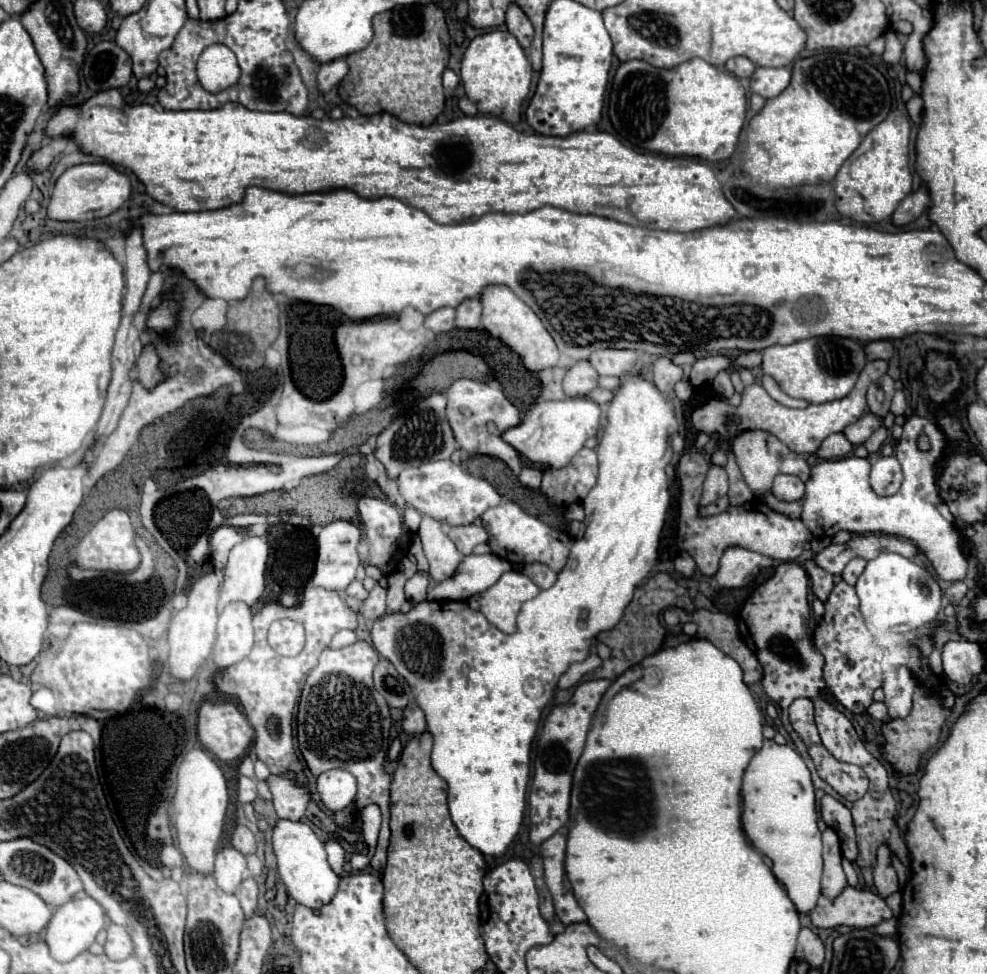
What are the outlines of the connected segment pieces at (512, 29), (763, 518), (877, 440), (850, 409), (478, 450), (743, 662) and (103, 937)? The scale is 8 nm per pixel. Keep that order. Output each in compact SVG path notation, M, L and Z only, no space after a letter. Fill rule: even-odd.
M510 4L508 12L506 12L506 28L512 36L516 36L516 40L520 42L522 48L528 48L534 36L534 28L532 22L528 20L528 16L524 16L522 8L518 4Z
M684 452L677 465L677 475L682 486L679 498L678 546L696 560L696 566L702 574L714 576L724 548L730 546L742 546L782 562L794 560L802 554L802 544L812 540L808 528L800 520L792 520L770 510L760 500L752 500L748 506L730 506L728 512L718 516L702 516L698 512L698 506L708 468L709 463L700 452Z
M880 426L880 428L864 442L864 446L866 446L868 452L878 452L878 450L882 448L882 444L886 442L886 438L888 438L888 430L886 430L886 426Z
M884 360L868 362L860 380L856 382L854 390L848 396L834 400L834 402L826 402L826 404L810 404L804 410L786 408L786 406L778 404L774 398L770 398L768 392L760 384L752 384L752 386L746 386L740 406L732 408L724 398L712 398L702 408L696 408L692 412L692 424L700 432L718 432L720 440L730 440L732 432L760 428L760 430L774 434L778 440L782 440L796 454L814 454L826 436L830 436L834 432L842 432L848 424L854 424L864 414L866 388L874 378L886 374L886 368L888 368L888 362L884 362Z
M456 380L448 390L446 390L448 406L446 406L446 416L450 420L450 426L454 430L456 442L460 444L462 450L470 454L490 454L500 460L504 460L510 470L518 476L522 466L520 466L520 456L518 452L502 440L502 434L508 428L514 428L520 424L520 412L518 408L504 396L502 388L498 384L486 384L478 380ZM490 424L492 424L492 434L490 434Z
M696 610L690 614L690 620L698 624L696 638L710 640L716 644L724 654L732 656L744 670L744 682L754 684L760 682L764 670L756 660L754 652L740 640L736 618L726 612L710 612L710 610Z
M106 916L106 924L104 924L104 928L96 934L96 940L90 944L90 948L92 948L94 944L98 944L98 946L100 946L100 954L96 954L96 956L102 956L102 954L106 956L106 952L104 952L104 944L108 942L108 926L110 926L110 924L114 924L114 922Z

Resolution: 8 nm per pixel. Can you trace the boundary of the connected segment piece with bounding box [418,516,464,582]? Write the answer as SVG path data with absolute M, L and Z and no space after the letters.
M424 516L418 528L418 536L422 538L424 554L430 564L430 576L436 582L452 576L464 556L460 556L456 544L452 544L452 540L448 538L446 526L430 516Z

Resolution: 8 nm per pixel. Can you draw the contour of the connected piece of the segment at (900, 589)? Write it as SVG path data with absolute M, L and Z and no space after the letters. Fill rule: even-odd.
M882 552L878 558L868 562L856 582L856 592L864 620L878 630L890 632L910 632L932 622L942 604L938 582L922 566L892 552Z

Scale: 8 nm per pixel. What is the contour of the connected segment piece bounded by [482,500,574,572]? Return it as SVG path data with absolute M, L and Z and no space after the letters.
M506 500L494 508L488 508L482 516L482 524L490 534L488 544L492 546L494 554L512 562L512 564L530 564L530 562L542 562L550 566L554 572L560 572L568 560L568 552L572 548L572 540L566 534L556 532L554 528L546 526L538 518L526 514L516 502Z

